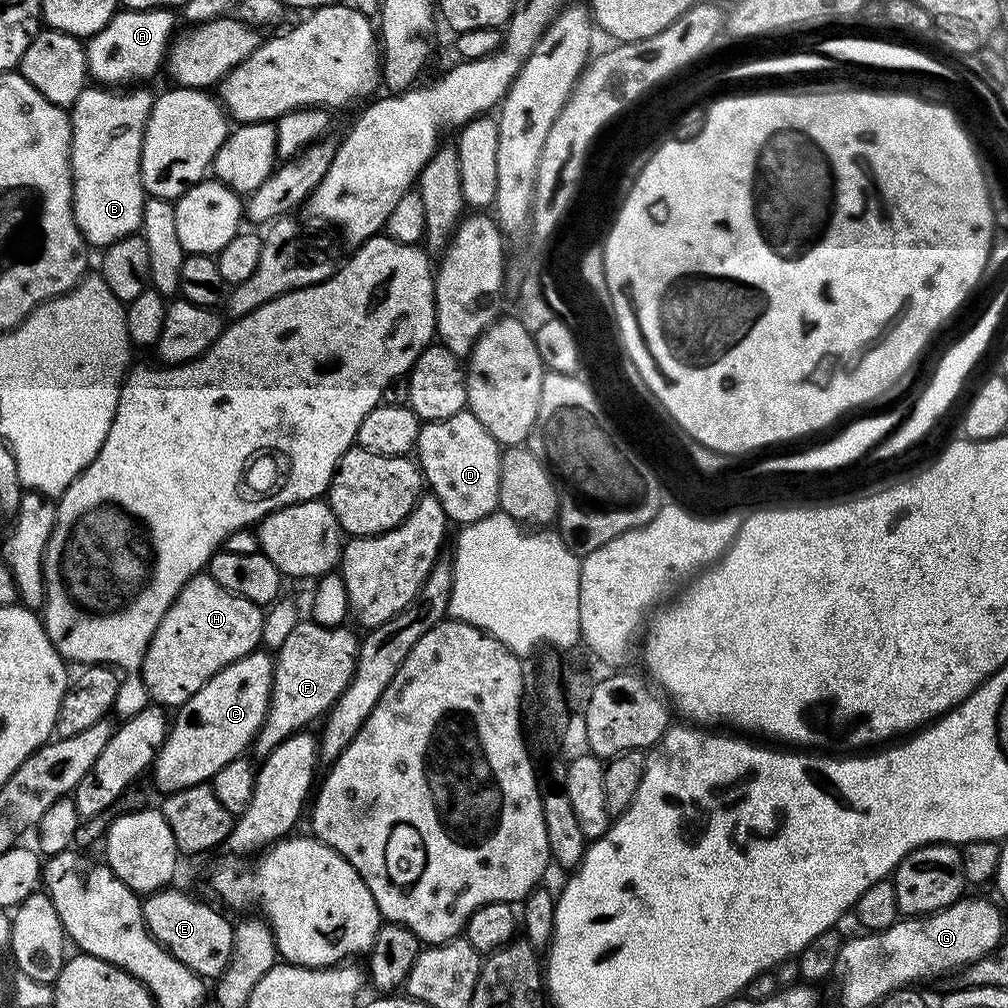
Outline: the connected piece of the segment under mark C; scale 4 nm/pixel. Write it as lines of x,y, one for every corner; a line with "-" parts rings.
257,650
230,662
230,666
223,668
214,678
198,690
186,703
179,705
180,712
171,721
168,737
164,740
160,753
156,756
156,763
150,769
150,776
156,779
156,784
161,788
161,793
177,792
195,784
207,784
213,776
226,766
226,762
236,760
245,755
249,750
248,743
257,739
260,727
268,713
268,699
272,696
272,669
274,660
264,650

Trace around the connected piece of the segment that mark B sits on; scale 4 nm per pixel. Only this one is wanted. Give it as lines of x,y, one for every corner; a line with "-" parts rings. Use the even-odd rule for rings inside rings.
86,86
82,94
72,104
70,109
70,119
72,121
72,209
74,210
74,222
78,230
84,235
84,243
93,249
103,250
115,240
122,239
123,236
131,236
140,232
140,223
144,213
144,201
146,193
142,186
142,170
140,169
140,159
142,158
142,138
146,130
148,115
152,109
153,93
148,93
144,86
136,86
131,90
109,90
104,86

